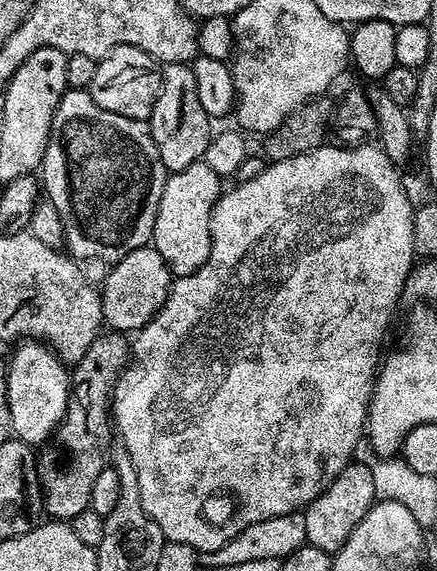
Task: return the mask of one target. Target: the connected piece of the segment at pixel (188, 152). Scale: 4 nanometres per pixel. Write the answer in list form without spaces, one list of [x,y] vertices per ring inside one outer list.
[[[167,62],[162,66],[160,96],[156,96],[156,104],[150,113],[148,125],[152,140],[156,140],[156,152],[160,152],[160,160],[164,160],[164,168],[170,174],[180,172],[188,168],[188,164],[196,164],[205,159],[212,137],[212,120],[204,112],[200,96],[196,93],[193,65]]]

